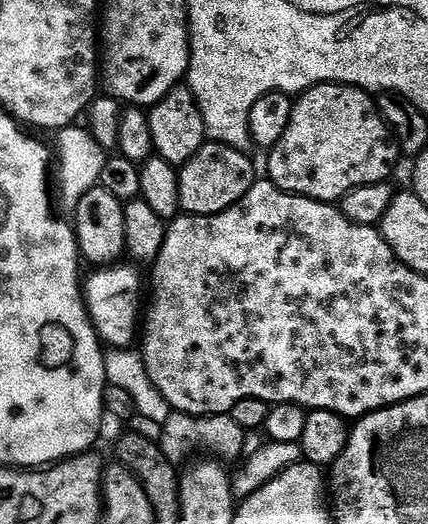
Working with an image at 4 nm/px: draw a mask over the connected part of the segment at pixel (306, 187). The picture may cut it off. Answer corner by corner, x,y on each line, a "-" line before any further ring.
323,82
294,99
281,140
270,147
266,177
288,194
338,203
358,186
386,182
401,151
379,114
376,99
360,86

